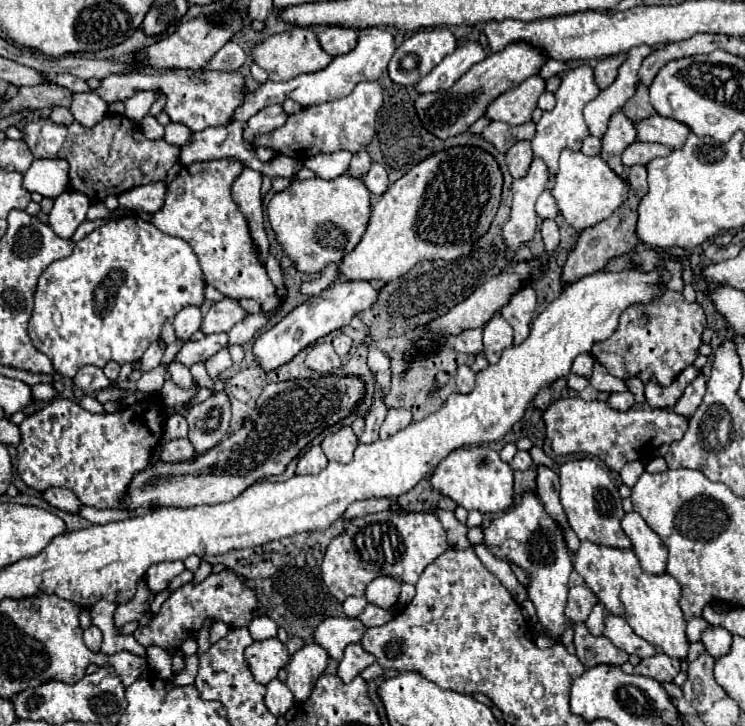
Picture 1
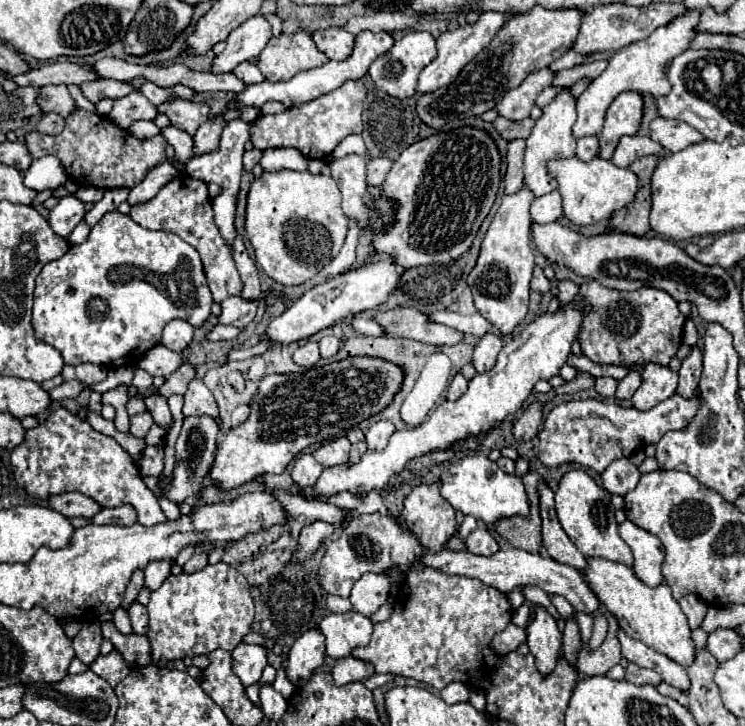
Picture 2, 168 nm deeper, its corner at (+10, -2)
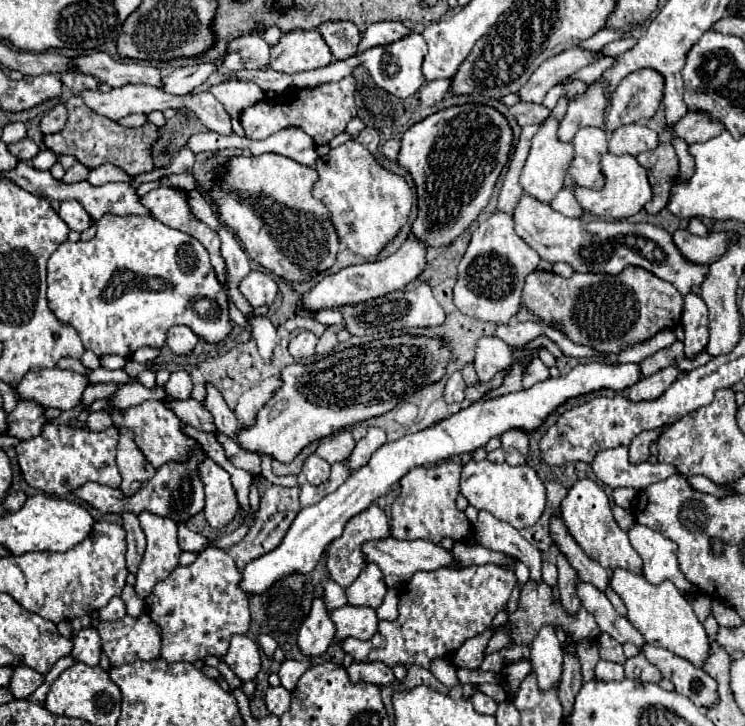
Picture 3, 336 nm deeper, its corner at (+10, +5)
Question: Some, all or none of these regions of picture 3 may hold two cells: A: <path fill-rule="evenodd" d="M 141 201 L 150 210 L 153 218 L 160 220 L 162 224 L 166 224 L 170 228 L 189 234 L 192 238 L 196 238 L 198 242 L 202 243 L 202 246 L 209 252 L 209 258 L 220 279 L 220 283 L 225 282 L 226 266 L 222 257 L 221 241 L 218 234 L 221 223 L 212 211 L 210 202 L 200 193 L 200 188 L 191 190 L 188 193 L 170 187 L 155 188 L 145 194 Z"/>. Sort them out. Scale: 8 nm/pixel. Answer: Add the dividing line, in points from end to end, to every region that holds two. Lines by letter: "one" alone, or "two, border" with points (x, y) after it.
A: two, border (186, 193), (185, 198), (188, 209), (217, 233)

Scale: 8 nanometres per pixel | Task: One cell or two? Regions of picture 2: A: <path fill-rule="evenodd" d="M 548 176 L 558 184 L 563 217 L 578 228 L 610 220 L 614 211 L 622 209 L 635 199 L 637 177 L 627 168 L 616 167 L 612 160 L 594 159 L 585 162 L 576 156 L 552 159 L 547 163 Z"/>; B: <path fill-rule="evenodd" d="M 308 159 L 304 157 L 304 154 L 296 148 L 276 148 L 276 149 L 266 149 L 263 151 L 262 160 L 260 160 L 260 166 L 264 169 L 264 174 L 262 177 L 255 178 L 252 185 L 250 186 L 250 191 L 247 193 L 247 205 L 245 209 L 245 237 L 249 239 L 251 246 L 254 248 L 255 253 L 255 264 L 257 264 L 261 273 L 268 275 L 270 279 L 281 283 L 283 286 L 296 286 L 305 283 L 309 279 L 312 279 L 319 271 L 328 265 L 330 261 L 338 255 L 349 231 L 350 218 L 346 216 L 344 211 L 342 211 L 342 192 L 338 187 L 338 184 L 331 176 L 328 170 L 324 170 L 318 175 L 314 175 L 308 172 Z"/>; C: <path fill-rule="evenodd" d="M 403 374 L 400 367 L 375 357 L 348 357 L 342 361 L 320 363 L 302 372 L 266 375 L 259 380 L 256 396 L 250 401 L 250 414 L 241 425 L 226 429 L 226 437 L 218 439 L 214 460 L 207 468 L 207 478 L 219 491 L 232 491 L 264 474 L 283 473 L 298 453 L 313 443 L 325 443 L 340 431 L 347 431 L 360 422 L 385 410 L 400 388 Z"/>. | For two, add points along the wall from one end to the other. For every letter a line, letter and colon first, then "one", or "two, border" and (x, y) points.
A: one
B: two, border (306, 170), (283, 169), (276, 172), (264, 171)
C: one

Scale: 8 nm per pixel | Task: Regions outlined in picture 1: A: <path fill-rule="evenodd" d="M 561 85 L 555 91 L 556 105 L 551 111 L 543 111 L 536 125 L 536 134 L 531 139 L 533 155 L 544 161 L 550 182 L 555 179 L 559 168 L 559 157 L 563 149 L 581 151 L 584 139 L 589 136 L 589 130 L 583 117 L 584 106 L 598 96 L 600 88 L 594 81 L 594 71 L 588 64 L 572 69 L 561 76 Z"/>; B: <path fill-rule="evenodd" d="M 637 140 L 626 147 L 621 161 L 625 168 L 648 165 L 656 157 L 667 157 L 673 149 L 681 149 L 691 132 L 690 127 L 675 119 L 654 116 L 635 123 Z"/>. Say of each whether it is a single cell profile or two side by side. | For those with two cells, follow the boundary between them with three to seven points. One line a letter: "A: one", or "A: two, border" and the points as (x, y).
A: one
B: two, border (637, 140), (661, 142), (667, 144), (672, 149)

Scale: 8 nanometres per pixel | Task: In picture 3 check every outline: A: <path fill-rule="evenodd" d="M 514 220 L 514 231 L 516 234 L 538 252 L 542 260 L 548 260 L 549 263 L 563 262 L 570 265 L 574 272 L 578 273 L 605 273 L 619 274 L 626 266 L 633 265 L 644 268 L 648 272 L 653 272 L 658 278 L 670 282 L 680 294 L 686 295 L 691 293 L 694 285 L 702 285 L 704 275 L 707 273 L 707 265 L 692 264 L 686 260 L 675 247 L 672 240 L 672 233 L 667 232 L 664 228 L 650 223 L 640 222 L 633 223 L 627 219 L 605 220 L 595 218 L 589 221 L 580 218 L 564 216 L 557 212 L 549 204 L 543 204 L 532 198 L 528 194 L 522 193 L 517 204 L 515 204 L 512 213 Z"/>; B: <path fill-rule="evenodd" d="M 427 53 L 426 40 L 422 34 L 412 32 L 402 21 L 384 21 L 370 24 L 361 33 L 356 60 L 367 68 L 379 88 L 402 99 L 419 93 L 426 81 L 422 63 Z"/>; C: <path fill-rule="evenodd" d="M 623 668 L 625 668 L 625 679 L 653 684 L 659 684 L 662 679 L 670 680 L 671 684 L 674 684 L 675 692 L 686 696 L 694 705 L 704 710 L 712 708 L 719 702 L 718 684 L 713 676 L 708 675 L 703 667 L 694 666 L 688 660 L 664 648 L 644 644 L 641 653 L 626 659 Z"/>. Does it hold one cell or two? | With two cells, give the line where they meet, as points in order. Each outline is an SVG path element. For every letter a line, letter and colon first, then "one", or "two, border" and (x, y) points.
A: one
B: two, border (412, 33), (396, 41), (384, 45), (374, 45), (358, 53)
C: two, border (641, 652), (661, 673), (663, 678)

